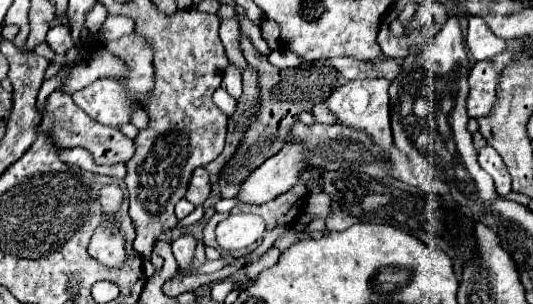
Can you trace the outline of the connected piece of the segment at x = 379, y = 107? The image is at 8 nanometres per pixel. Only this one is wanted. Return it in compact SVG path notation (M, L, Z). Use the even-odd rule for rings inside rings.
M372 78L372 80L352 80L344 86L340 86L338 90L334 90L334 94L326 100L328 108L332 112L336 112L338 122L352 126L352 128L362 128L370 134L370 138L374 138L374 142L378 142L378 146L382 146L388 154L390 154L390 162L392 162L392 176L406 182L406 184L414 184L418 186L414 174L412 174L412 166L408 164L408 158L394 148L392 142L392 130L390 130L390 80L386 78Z

